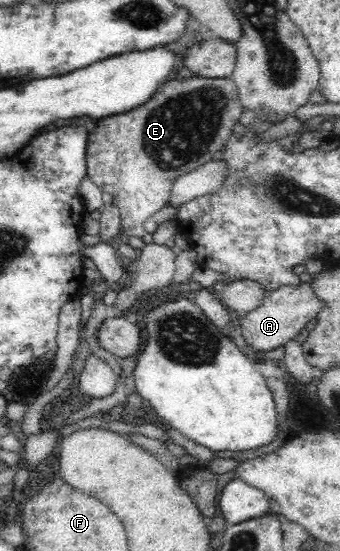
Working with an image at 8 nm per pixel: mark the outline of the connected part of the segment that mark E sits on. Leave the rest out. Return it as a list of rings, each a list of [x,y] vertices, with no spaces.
[[[193,75],[191,77],[185,77],[182,79],[167,80],[157,91],[153,97],[149,99],[144,105],[133,109],[132,111],[118,114],[117,116],[101,117],[100,121],[96,122],[93,129],[88,134],[88,146],[86,149],[87,159],[87,176],[93,181],[101,191],[109,193],[113,197],[113,203],[119,208],[121,214],[121,227],[125,237],[142,237],[146,232],[142,229],[143,223],[146,219],[149,219],[151,215],[161,211],[163,207],[169,203],[171,190],[176,179],[179,179],[182,175],[192,172],[195,169],[201,167],[209,161],[213,161],[217,155],[217,152],[224,148],[225,141],[228,141],[230,134],[233,133],[235,125],[239,122],[243,113],[242,104],[240,103],[239,93],[234,81],[229,78],[223,79],[211,79],[209,77],[199,77]]]

